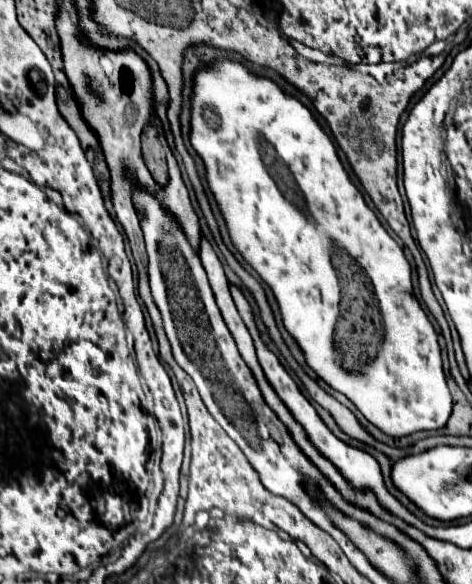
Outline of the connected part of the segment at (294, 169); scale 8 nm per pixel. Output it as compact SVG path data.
M213 60L209 64L203 64L195 74L193 74L193 96L191 96L191 132L189 132L189 142L193 150L199 154L205 166L207 174L207 186L219 206L219 212L227 224L229 238L237 252L243 256L243 260L261 276L261 280L273 290L283 326L287 332L295 338L299 348L305 354L307 366L323 380L327 382L333 390L345 394L357 410L381 432L393 438L409 436L419 430L437 430L447 424L451 416L451 392L445 382L443 374L443 364L441 364L441 350L437 344L437 334L433 324L429 322L425 310L413 296L413 286L411 286L411 266L399 248L399 244L387 234L387 230L381 226L377 220L375 212L365 204L363 194L357 190L349 174L345 172L337 150L331 142L331 138L325 134L321 124L315 120L309 108L305 108L303 102L299 102L295 96L283 92L273 80L265 76L255 76L251 74L243 64L237 64L233 60Z

